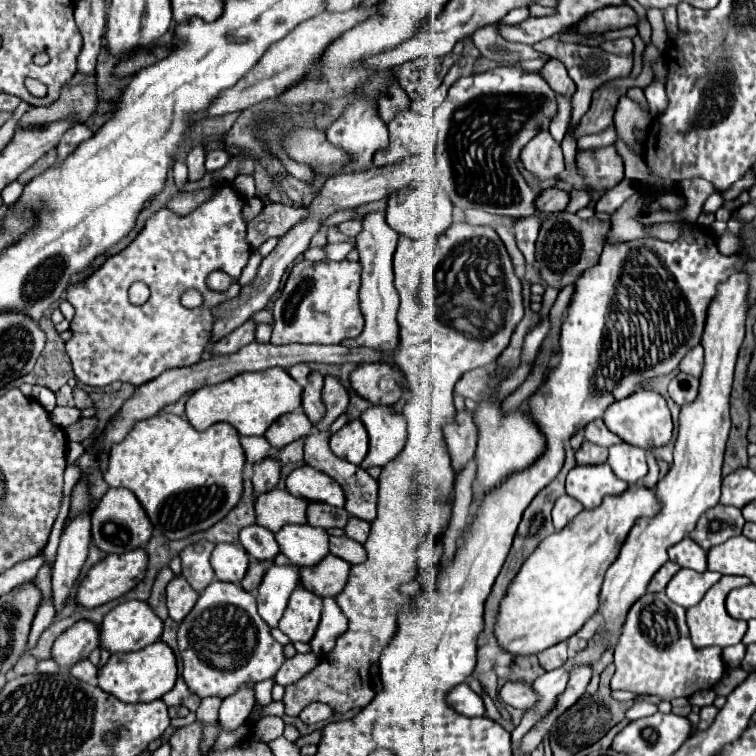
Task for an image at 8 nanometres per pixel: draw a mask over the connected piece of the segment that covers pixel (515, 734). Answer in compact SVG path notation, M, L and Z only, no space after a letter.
M526 712L526 714L524 714L522 722L512 730L512 748L520 748L522 736L536 724L536 720L538 720L538 716L536 716L534 712Z

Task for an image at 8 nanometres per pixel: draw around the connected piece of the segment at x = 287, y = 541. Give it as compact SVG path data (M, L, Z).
M308 524L284 526L276 532L276 542L280 552L298 566L314 566L330 554L326 530L312 528Z

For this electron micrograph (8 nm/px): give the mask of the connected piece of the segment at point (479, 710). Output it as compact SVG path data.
M460 684L456 686L450 694L448 694L448 704L458 712L458 714L464 714L464 716L484 716L486 714L486 708L484 708L484 702L482 698L472 692L468 688L468 684Z

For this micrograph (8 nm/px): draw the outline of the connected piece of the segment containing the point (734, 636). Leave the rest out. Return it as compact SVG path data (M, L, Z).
M722 576L720 584L716 584L716 588L712 588L712 590L708 590L708 594L704 596L704 600L700 604L696 604L690 610L686 610L686 620L688 620L690 636L692 636L692 642L694 642L696 648L706 648L706 646L726 648L726 646L734 646L734 644L742 642L742 638L744 638L746 630L748 630L748 624L744 620L734 620L726 612L724 600L730 594L730 590L746 586L746 584L750 584L750 580L744 578L744 576Z

